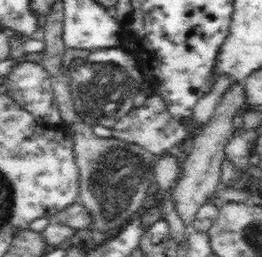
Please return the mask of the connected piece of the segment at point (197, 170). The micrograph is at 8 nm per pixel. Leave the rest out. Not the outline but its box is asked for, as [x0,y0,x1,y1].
[169,82,246,230]

